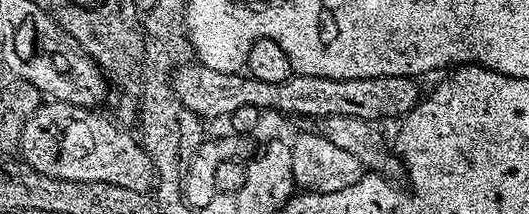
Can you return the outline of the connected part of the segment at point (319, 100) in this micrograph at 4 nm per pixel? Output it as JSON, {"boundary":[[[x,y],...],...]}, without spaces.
{"boundary":[[[188,64],[173,74],[173,89],[181,104],[197,117],[226,119],[242,105],[255,105],[262,112],[278,112],[282,115],[301,114],[305,118],[322,120],[329,116],[357,116],[367,122],[378,123],[379,118],[402,119],[403,115],[421,100],[418,81],[415,78],[354,78],[333,80],[321,76],[295,74],[281,84],[265,84],[242,73],[217,70],[213,66]]]}

